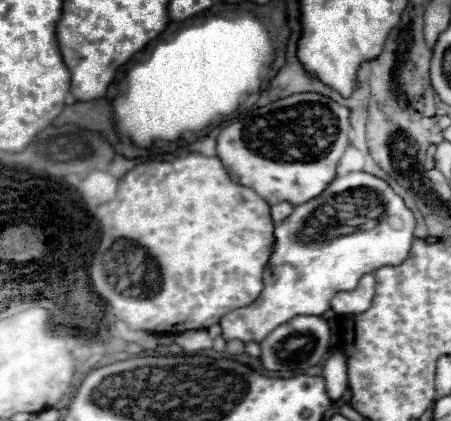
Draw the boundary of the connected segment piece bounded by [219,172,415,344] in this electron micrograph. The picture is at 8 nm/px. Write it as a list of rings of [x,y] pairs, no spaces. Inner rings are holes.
[[[351,172],[335,178],[335,182],[331,182],[321,196],[307,204],[295,206],[293,214],[275,226],[273,252],[269,258],[269,268],[263,274],[263,292],[253,304],[237,308],[221,318],[221,336],[227,342],[241,340],[243,344],[259,344],[269,332],[273,332],[273,328],[289,322],[293,316],[323,314],[329,308],[331,298],[341,290],[353,290],[363,274],[375,272],[387,264],[401,264],[409,254],[413,230],[415,218],[411,210],[407,210],[403,200],[387,182],[365,172]],[[329,196],[335,202],[329,202]],[[333,216],[337,216],[335,222]],[[339,218],[343,218],[343,224]]]

